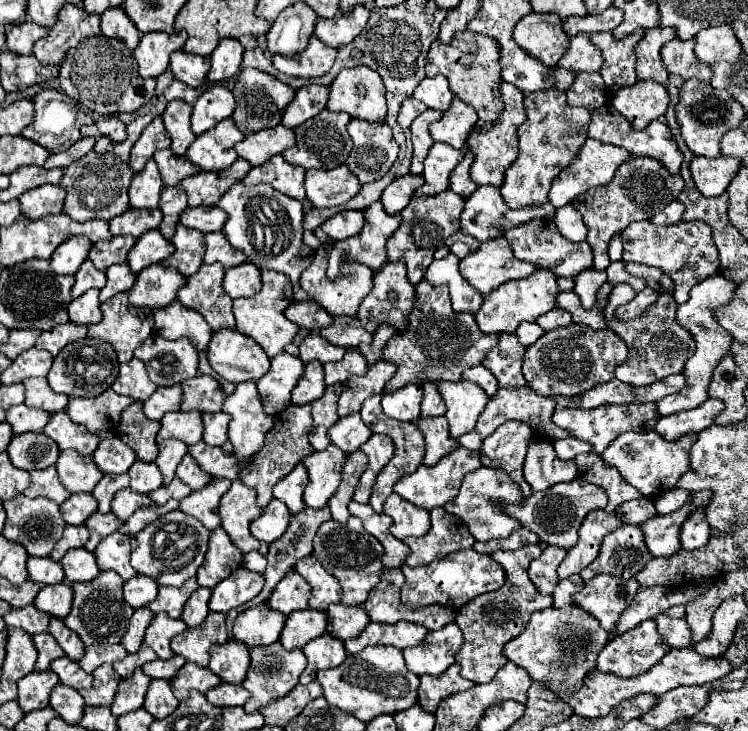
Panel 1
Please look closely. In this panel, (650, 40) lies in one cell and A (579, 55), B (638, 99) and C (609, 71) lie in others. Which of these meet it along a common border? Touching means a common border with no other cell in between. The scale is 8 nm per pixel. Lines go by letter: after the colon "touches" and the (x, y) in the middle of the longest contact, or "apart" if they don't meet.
A: apart
B: touches (652, 80)
C: touches (635, 55)

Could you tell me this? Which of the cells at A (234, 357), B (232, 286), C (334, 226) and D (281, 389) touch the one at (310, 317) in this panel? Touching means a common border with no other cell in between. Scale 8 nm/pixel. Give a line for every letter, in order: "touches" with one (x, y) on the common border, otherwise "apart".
A: apart
B: apart
C: apart
D: apart

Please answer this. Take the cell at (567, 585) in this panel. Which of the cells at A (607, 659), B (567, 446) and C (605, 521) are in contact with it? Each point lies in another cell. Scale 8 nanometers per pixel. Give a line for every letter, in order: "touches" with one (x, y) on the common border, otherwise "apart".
A: apart
B: apart
C: touches (570, 575)

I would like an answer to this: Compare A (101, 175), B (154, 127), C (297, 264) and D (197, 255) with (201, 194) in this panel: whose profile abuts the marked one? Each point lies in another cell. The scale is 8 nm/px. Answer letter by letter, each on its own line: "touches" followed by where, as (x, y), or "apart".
A: apart
B: apart
C: touches (228, 191)
D: apart

